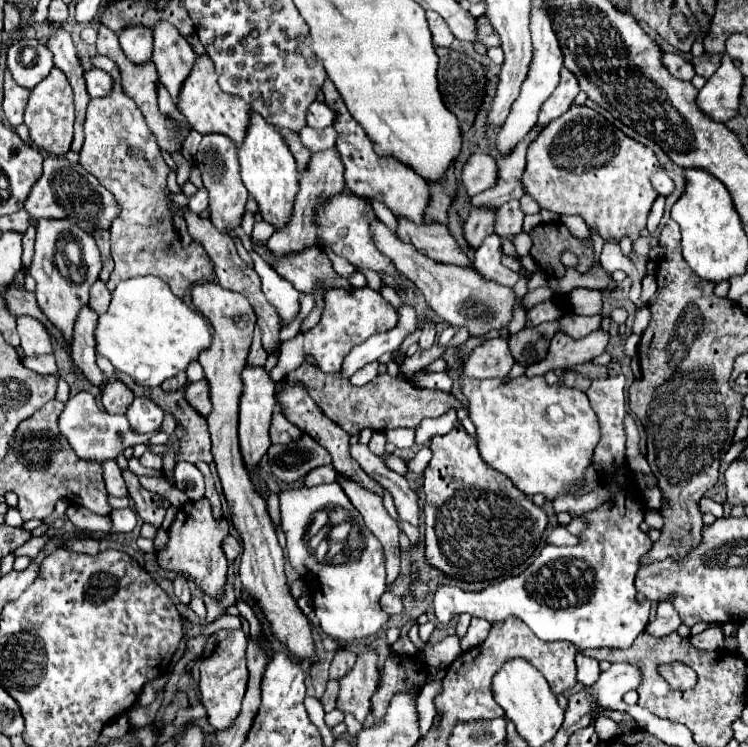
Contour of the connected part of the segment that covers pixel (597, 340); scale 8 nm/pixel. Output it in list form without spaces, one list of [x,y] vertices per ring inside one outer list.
[[[602,328],[590,332],[586,338],[580,340],[572,340],[568,334],[556,332],[550,340],[548,356],[538,364],[528,366],[526,376],[542,376],[548,370],[568,368],[572,364],[594,360],[606,350],[606,344],[608,344],[608,332]]]

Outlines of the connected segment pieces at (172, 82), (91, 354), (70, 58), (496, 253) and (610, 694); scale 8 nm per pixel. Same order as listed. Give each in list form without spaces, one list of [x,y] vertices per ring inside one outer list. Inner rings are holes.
[[[160,20],[154,24],[154,52],[152,62],[156,64],[160,82],[168,88],[170,96],[178,96],[182,80],[188,76],[196,54],[192,52],[186,38],[170,22]]]
[[[82,306],[74,332],[72,332],[72,358],[74,364],[86,374],[90,384],[106,384],[108,380],[102,378],[100,368],[96,366],[96,352],[94,352],[94,324],[98,314],[90,306]]]
[[[50,24],[54,34],[48,38],[46,48],[52,52],[54,56],[54,64],[68,76],[70,86],[74,90],[74,106],[76,106],[76,122],[74,122],[74,142],[72,142],[72,150],[80,152],[82,142],[84,142],[84,112],[86,106],[90,102],[90,94],[86,90],[86,82],[84,82],[84,70],[80,66],[74,42],[70,38],[70,34],[58,26],[58,24]]]
[[[490,234],[482,246],[476,250],[476,256],[474,256],[474,270],[484,278],[484,280],[492,280],[492,282],[498,282],[502,286],[514,286],[522,274],[516,274],[512,272],[510,268],[502,266],[500,264],[500,256],[502,256],[502,244],[500,244],[500,236],[498,234]]]
[[[612,664],[610,670],[600,672],[600,678],[584,690],[600,706],[610,706],[612,710],[626,710],[626,704],[622,702],[622,696],[628,690],[636,690],[638,684],[640,684],[638,668],[634,668],[630,664],[622,664],[622,666]]]

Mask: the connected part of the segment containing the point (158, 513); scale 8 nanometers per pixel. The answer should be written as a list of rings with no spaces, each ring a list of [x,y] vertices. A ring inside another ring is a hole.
[[[128,468],[122,470],[122,476],[124,476],[124,482],[126,482],[126,486],[128,486],[130,498],[132,498],[134,504],[136,504],[138,516],[140,516],[144,522],[160,528],[160,524],[162,524],[162,520],[164,520],[164,512],[168,510],[170,502],[164,500],[162,496],[154,494],[154,492],[144,490],[144,488],[140,486],[140,482],[138,482],[138,476],[136,476],[132,470],[128,470]]]

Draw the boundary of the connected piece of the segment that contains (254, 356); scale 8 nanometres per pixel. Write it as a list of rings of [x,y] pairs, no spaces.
[[[254,330],[250,354],[248,354],[248,362],[254,364],[254,366],[264,366],[266,358],[268,358],[268,354],[262,348],[261,333],[258,330]]]

